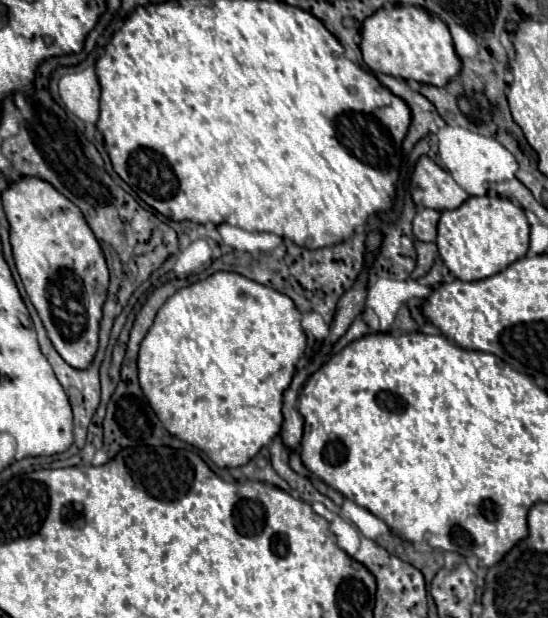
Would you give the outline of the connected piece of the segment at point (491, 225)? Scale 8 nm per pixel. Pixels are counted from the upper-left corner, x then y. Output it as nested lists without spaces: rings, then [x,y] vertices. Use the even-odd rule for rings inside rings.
[[[470,196],[460,208],[440,214],[436,244],[448,270],[456,278],[472,282],[488,278],[522,258],[528,252],[528,234],[530,224],[524,210],[510,200],[498,196]]]

